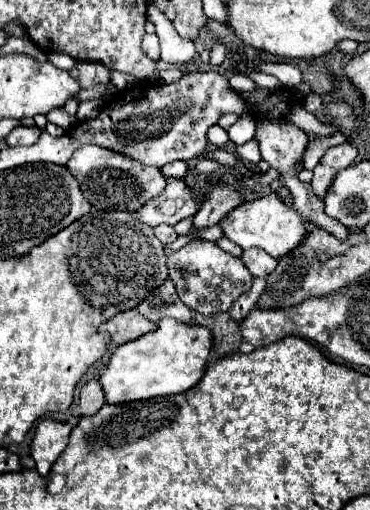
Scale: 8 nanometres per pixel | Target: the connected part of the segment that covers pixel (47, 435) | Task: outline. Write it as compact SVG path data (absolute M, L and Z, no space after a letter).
M44 419L40 421L34 441L32 441L32 457L36 461L36 471L42 477L50 475L50 469L54 465L54 461L60 457L60 453L64 451L68 437L70 437L72 427L68 423L58 423L52 419Z

